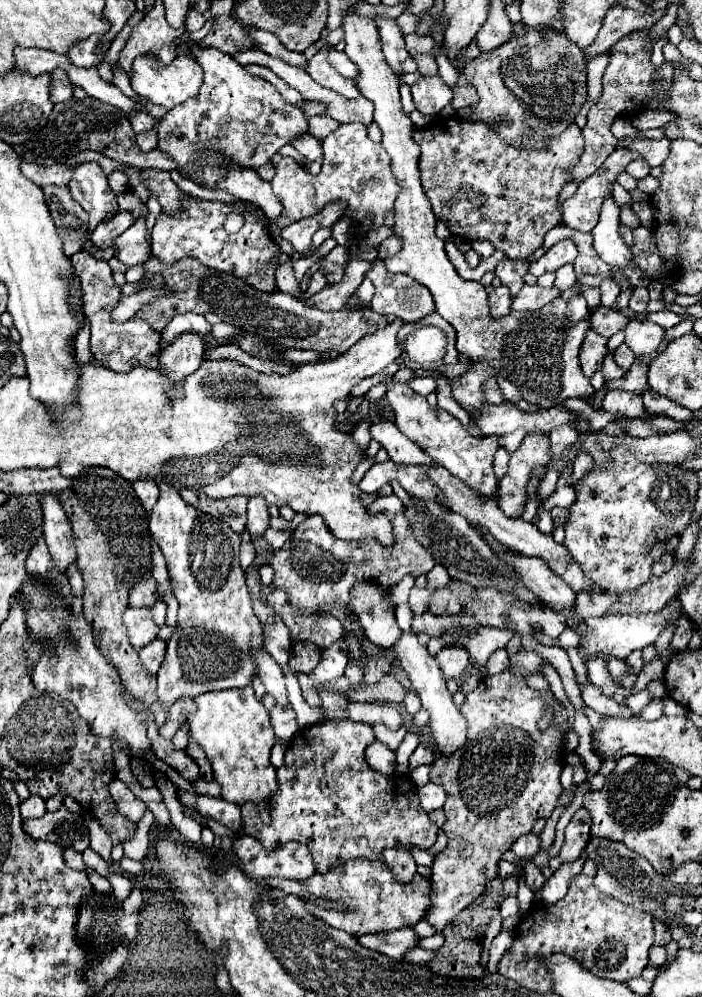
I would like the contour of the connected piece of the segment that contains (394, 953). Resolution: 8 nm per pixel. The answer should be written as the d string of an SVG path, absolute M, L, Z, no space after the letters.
M406 927L406 929L398 929L398 931L390 931L390 933L376 933L376 935L360 935L358 937L360 945L364 945L366 949L378 951L382 955L388 955L394 961L402 961L404 955L418 947L420 937L414 933L414 929Z

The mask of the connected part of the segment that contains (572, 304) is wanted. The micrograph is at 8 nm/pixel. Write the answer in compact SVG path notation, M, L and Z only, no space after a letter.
M582 295L568 299L566 303L568 303L568 307L566 307L566 319L568 319L568 321L576 323L589 315L587 302Z

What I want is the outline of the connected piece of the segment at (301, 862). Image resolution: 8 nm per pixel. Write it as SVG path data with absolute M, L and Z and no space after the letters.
M238 835L234 839L234 855L238 855L242 871L254 881L268 877L306 881L316 873L312 855L302 843L286 843L276 851L266 851L258 839Z

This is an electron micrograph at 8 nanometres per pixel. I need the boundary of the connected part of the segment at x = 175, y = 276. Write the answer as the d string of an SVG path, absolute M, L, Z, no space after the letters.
M150 257L146 261L146 269L148 269L148 279L152 279L154 273L162 273L166 283L164 287L174 289L176 293L172 297L160 297L154 303L142 307L136 317L144 319L150 323L150 327L154 331L160 333L160 327L164 327L164 323L168 323L168 319L176 313L216 313L222 317L222 321L228 321L236 327L240 327L246 333L258 335L260 339L268 339L268 341L276 341L282 347L292 347L292 349L312 349L312 351L330 351L330 349L338 349L338 351L348 351L356 341L360 341L364 335L370 335L382 327L388 325L388 319L378 315L372 309L340 309L334 313L324 313L316 307L308 307L302 301L298 301L296 297L282 293L282 291L274 291L274 293L262 293L258 289L254 289L252 285L248 285L244 279L238 279L234 275L210 269L200 265L196 259L182 259L174 265L162 265L156 257Z

